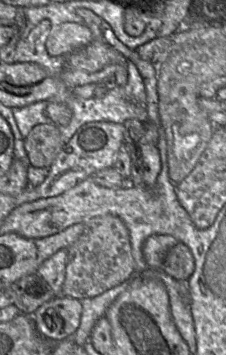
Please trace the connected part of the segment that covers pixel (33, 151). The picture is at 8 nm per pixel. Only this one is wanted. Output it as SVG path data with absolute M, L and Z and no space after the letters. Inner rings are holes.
M53 123L35 125L23 142L29 164L39 168L49 168L64 146L60 129Z

